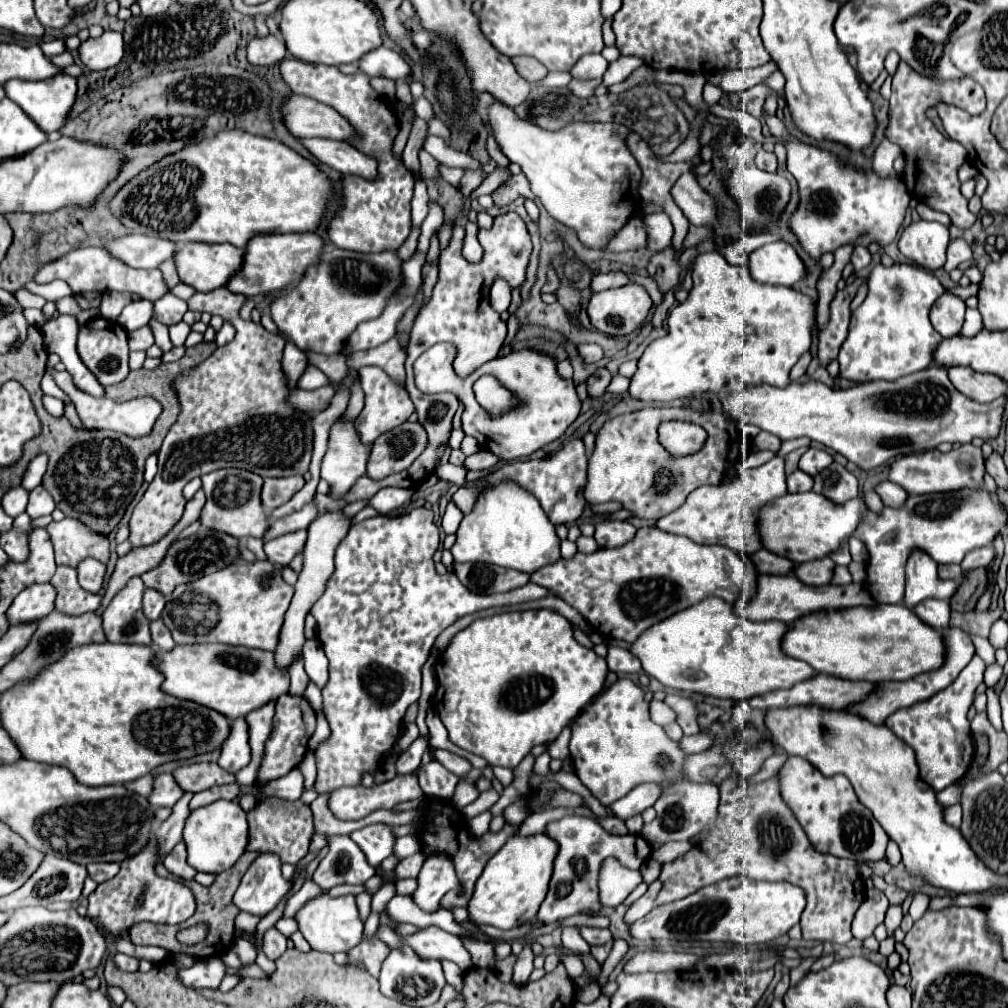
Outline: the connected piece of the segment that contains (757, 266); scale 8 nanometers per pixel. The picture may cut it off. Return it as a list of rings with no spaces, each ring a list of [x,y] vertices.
[[[773,242],[751,254],[751,276],[763,284],[793,286],[807,276],[803,260],[789,242]]]

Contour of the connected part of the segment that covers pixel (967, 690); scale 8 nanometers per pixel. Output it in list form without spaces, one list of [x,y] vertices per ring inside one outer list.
[[[973,656],[973,660],[961,670],[955,682],[947,686],[947,690],[933,694],[927,702],[917,702],[911,708],[903,708],[891,714],[885,722],[885,726],[893,734],[897,734],[903,742],[907,742],[915,750],[921,778],[927,784],[931,784],[935,792],[959,782],[973,762],[975,748],[973,748],[973,736],[971,736],[967,712],[975,698],[975,688],[983,682],[985,668],[987,668],[985,662],[979,656]]]

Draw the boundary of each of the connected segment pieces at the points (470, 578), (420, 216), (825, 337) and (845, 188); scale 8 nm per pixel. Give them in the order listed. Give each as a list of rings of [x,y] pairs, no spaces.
[[[453,562],[453,572],[463,582],[463,586],[475,594],[495,594],[495,592],[509,592],[513,588],[525,586],[529,582],[529,574],[519,570],[491,566],[491,564],[459,564]]]
[[[417,180],[413,202],[411,202],[411,206],[413,206],[413,226],[419,226],[425,220],[425,216],[429,212],[428,202],[429,194],[427,194],[427,186],[421,180]]]
[[[855,280],[853,284],[847,284],[843,290],[837,290],[829,304],[829,322],[817,332],[817,358],[823,368],[829,366],[837,358],[837,352],[841,344],[847,338],[847,328],[849,328],[849,318],[851,310],[849,304],[857,294],[857,288],[863,280]]]
[[[763,112],[763,118],[773,136],[787,138],[785,148],[789,156],[789,172],[795,176],[801,196],[799,206],[791,218],[791,228],[797,234],[801,246],[813,258],[819,258],[825,252],[835,252],[843,244],[869,246],[877,240],[881,246],[885,246],[897,238],[911,200],[911,194],[901,180],[881,180],[875,176],[875,172],[865,174],[855,168],[847,168],[831,152],[789,138],[777,116]]]

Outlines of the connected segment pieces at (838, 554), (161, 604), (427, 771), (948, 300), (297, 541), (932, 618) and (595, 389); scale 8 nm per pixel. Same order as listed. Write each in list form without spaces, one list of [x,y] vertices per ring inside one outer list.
[[[843,542],[843,546],[839,546],[839,550],[835,550],[835,554],[829,554],[831,556],[831,560],[835,562],[835,564],[849,564],[851,562],[851,556],[849,556],[849,544],[847,542]]]
[[[145,590],[143,596],[143,612],[149,620],[157,620],[161,616],[161,610],[165,608],[165,596],[157,590]]]
[[[431,760],[429,764],[423,764],[417,772],[419,776],[419,786],[423,788],[423,794],[426,799],[436,798],[449,801],[455,791],[455,786],[459,778],[445,770],[439,762]]]
[[[951,292],[939,296],[931,308],[931,322],[943,338],[957,336],[963,326],[963,318],[965,318],[965,302]]]
[[[307,530],[283,534],[279,538],[265,542],[265,554],[271,562],[279,562],[279,564],[287,566],[297,554],[303,552],[305,542],[307,542]]]
[[[923,600],[915,606],[915,614],[919,614],[921,622],[927,622],[927,626],[935,626],[935,630],[941,630],[949,624],[949,602],[947,600]]]
[[[599,368],[593,376],[587,378],[587,394],[591,400],[599,400],[605,392],[607,392],[607,386],[611,382],[611,372],[607,368]]]

